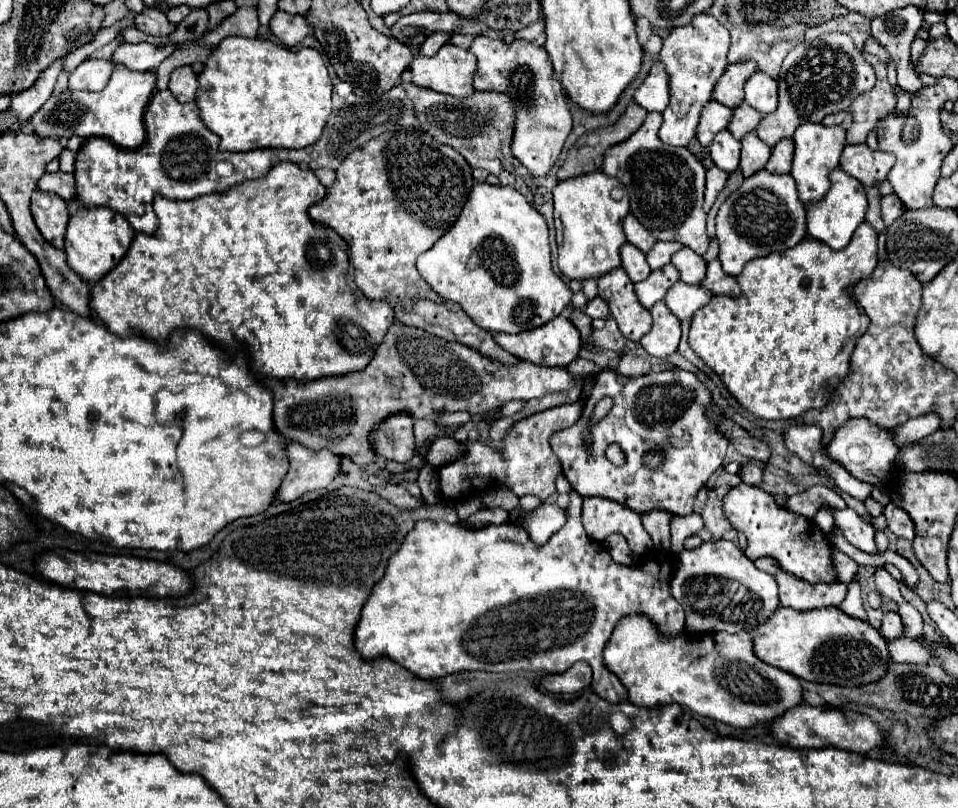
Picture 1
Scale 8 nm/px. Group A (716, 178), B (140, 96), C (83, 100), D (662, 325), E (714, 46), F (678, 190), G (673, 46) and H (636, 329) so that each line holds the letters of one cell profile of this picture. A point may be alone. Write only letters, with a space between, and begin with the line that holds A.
A
B C
D
E G
F
H

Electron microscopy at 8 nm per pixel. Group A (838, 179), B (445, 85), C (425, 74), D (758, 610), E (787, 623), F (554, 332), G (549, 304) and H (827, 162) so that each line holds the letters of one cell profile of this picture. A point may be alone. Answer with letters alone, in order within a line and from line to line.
A
B C
D
E
F
G
H

